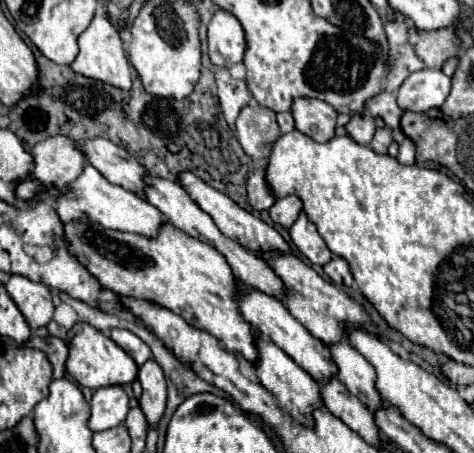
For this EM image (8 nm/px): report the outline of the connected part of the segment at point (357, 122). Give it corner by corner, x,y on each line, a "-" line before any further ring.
361,112
361,114
353,114
349,124
345,126
347,128
347,134
359,142
359,144
369,144
369,140
373,138
373,132
375,132
375,120
371,118
371,114
367,112

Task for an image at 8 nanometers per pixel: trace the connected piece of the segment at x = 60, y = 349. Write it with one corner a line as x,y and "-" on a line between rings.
33,336
27,344
43,350
49,356
49,360
53,364
53,378
63,378
65,362
67,362
67,356
69,356
69,348
63,340
59,340
55,336
47,336
47,338
35,338

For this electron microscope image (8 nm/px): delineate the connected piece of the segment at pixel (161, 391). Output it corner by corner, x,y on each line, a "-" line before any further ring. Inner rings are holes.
147,360
139,368
137,380
143,386
143,396
139,400
141,410
147,416
149,426
157,428
157,422
163,416
165,402
167,402
167,382
165,382
165,374
161,366
157,364
157,360

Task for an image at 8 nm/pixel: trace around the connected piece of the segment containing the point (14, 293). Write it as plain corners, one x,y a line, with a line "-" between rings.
11,276
5,288
33,332
41,326
47,326
53,320
55,306
51,300
51,292
45,284
31,282
25,276

